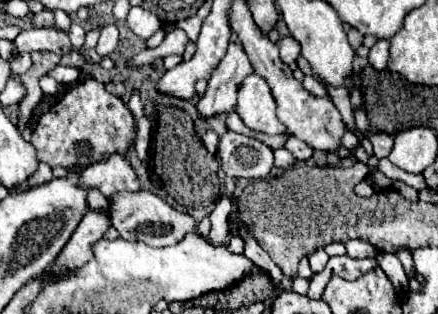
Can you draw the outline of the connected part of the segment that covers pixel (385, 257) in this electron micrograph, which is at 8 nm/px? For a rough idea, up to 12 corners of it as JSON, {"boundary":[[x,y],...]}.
{"boundary":[[378,254],[386,272],[398,294],[408,290],[408,276],[394,254]]}

